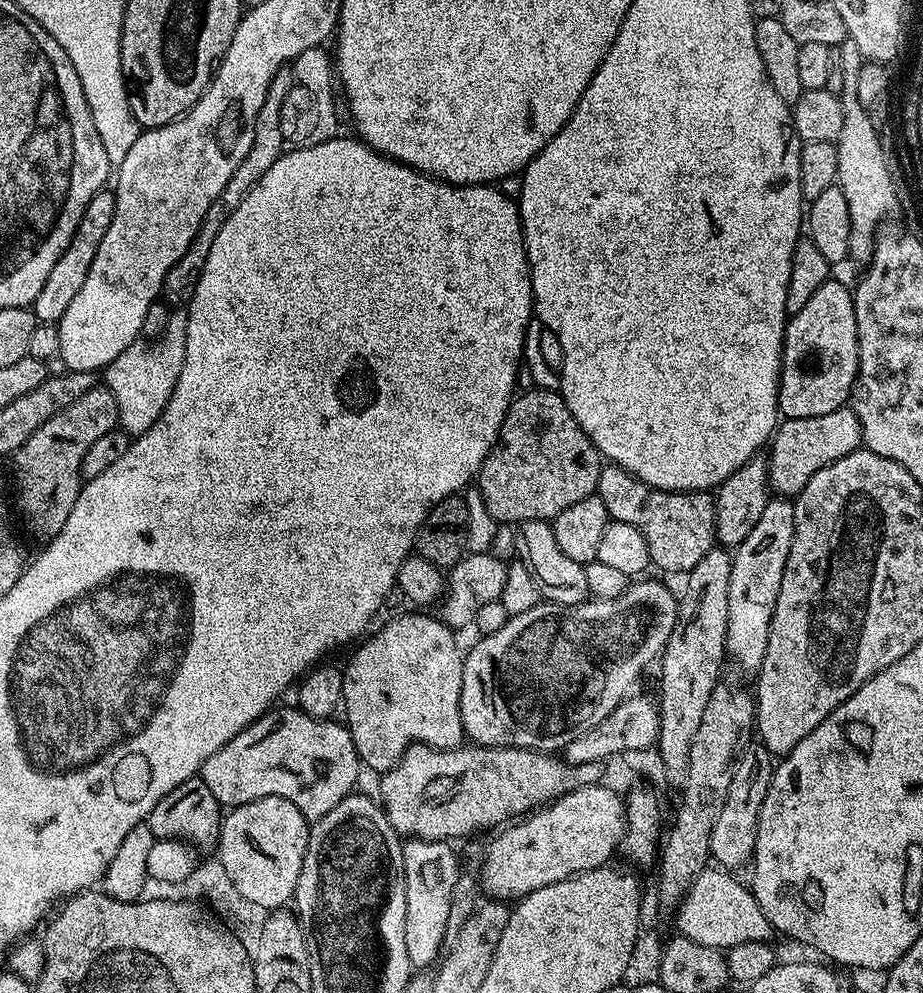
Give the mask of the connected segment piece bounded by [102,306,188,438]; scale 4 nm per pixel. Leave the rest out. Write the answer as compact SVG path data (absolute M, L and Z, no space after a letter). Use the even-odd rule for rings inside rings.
M176 306L168 313L168 323L158 338L149 342L141 338L135 340L114 362L103 369L102 380L114 394L118 406L118 424L129 437L141 436L166 410L166 402L170 402L170 394L174 394L174 386L178 382L178 374L182 374L182 362L186 362L186 326L188 325L188 309Z

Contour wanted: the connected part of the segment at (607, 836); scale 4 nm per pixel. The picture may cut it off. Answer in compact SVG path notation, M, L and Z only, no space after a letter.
M594 784L568 792L547 806L525 815L519 822L509 823L503 830L496 832L498 834L493 838L492 844L490 842L487 845L486 871L482 876L483 887L492 898L519 898L529 896L534 890L542 890L542 886L562 882L580 872L605 867L611 861L608 859L612 855L617 855L620 839L624 836L625 823L626 800L614 790Z

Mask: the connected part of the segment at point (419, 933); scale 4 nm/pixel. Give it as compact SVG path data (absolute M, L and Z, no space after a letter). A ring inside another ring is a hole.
M405 839L404 845L404 881L406 882L406 954L410 954L413 966L437 963L443 946L443 934L450 913L451 892L455 880L459 878L461 865L458 863L458 852L451 843L442 840Z

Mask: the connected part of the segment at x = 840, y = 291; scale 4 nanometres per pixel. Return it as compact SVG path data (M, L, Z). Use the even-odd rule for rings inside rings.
M830 278L814 290L810 302L806 302L806 306L802 306L802 310L798 310L798 314L791 316L785 324L778 390L778 406L784 420L818 418L818 414L830 414L830 410L838 410L849 403L860 361L852 294L853 289L849 285L847 288L842 281Z

